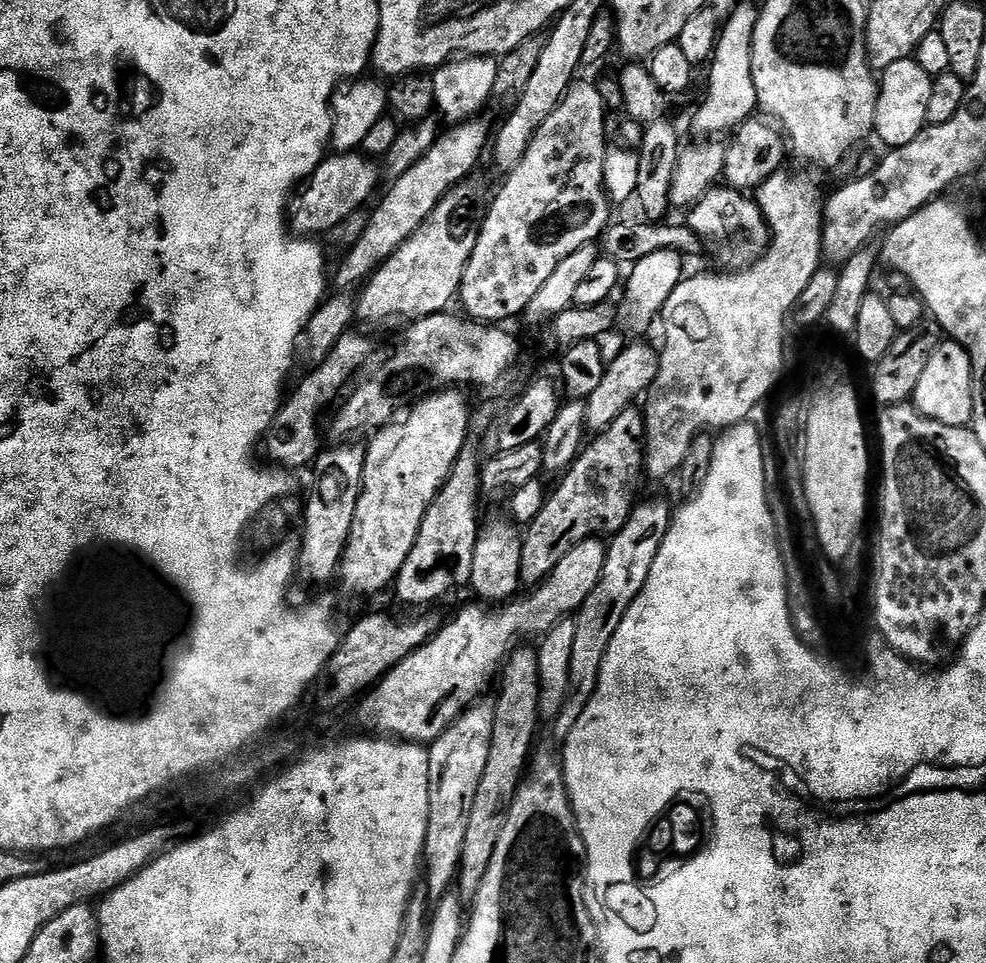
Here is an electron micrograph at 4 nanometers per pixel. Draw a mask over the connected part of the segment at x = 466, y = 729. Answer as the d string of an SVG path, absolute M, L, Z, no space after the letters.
M481 698L465 709L449 728L427 749L428 771L428 821L422 857L422 884L429 901L435 902L449 893L448 886L457 879L462 854L462 842L466 840L466 822L470 818L470 806L478 785L482 782L482 770L490 758L490 734L494 728L495 703Z

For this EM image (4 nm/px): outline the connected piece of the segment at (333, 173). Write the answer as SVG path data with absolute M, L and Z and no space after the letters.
M359 151L325 155L320 165L312 171L312 175L303 185L304 193L297 198L296 205L294 205L295 200L291 205L291 231L300 238L320 238L354 211L363 209L368 204L367 200L372 195L374 195L373 197L377 195L376 183L379 182L380 176L382 180L381 169L378 164L378 169L376 169L376 164L375 159L369 158Z

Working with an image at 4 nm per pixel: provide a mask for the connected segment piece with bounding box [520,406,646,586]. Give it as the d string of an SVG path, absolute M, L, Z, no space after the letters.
M636 406L622 410L622 414L618 414L618 418L614 418L614 422L610 422L610 426L599 433L595 439L593 444L591 441L576 457L571 468L563 473L561 480L564 481L557 486L553 496L551 493L545 499L538 518L534 518L531 524L527 525L525 532L528 533L523 533L520 579L525 585L535 586L541 580L548 579L554 566L558 566L558 562L566 558L570 549L578 546L578 542L604 534L600 532L615 534L618 530L622 530L624 523L628 521L633 508L638 503L636 491L640 488L640 475L643 477L646 472L646 433L643 411Z

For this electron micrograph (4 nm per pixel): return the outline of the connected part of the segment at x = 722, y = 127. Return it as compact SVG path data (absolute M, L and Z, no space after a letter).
M742 2L723 23L716 52L707 69L708 93L705 94L700 109L692 116L692 132L696 135L693 137L723 137L723 132L731 133L757 111L756 87L752 77L752 43L759 17L757 5Z

